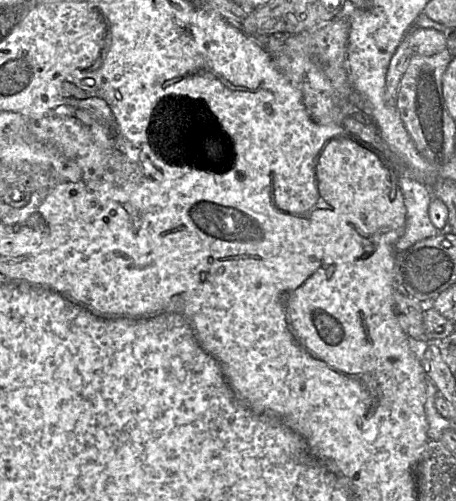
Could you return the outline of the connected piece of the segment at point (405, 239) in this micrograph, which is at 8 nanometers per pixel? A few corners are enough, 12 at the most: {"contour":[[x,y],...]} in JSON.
{"contour":[[399,176],[406,207],[395,254],[436,236],[425,185]]}

